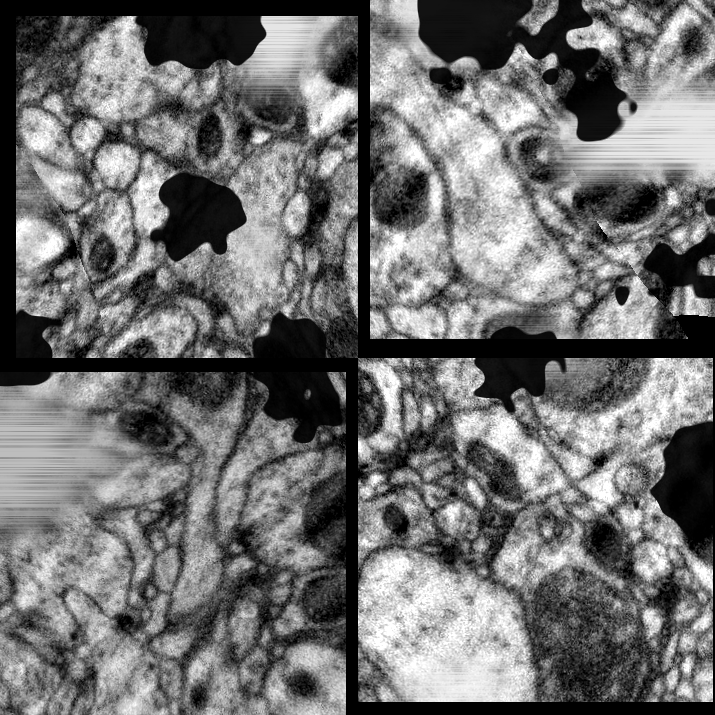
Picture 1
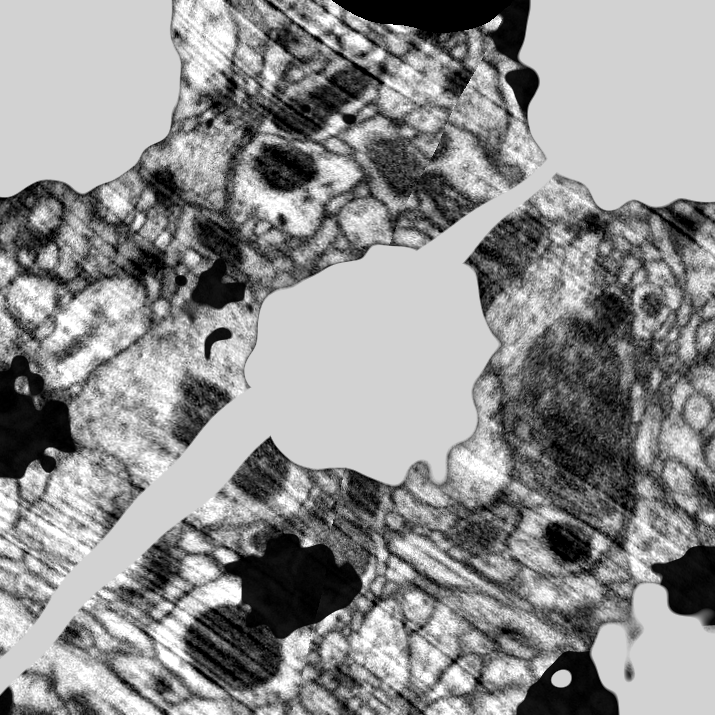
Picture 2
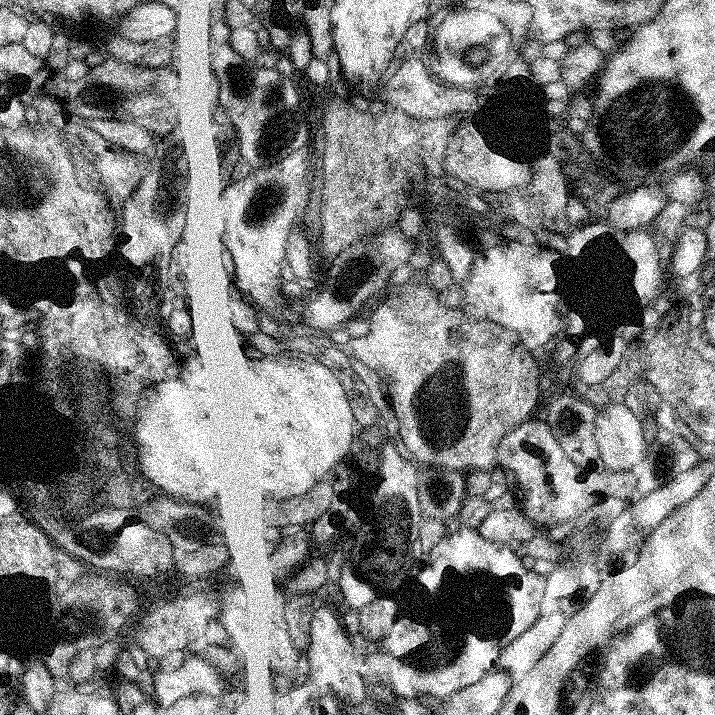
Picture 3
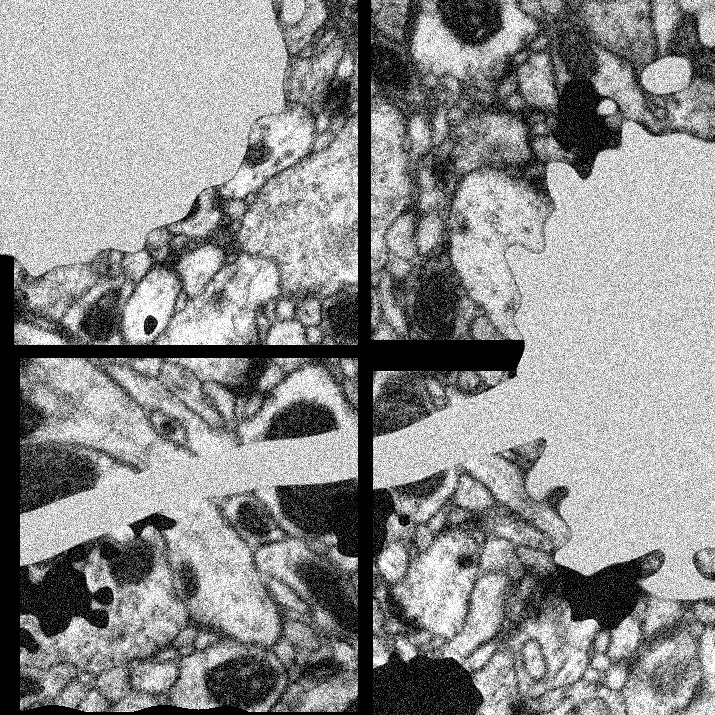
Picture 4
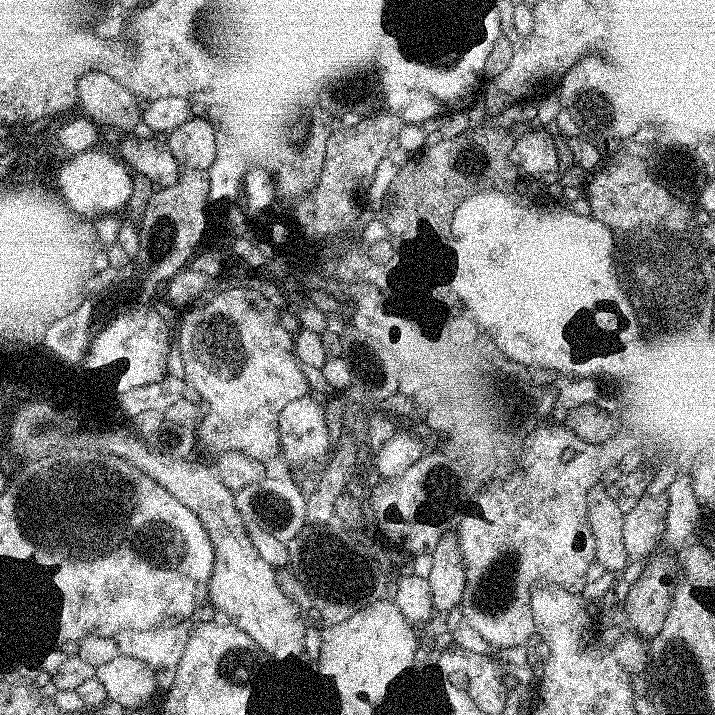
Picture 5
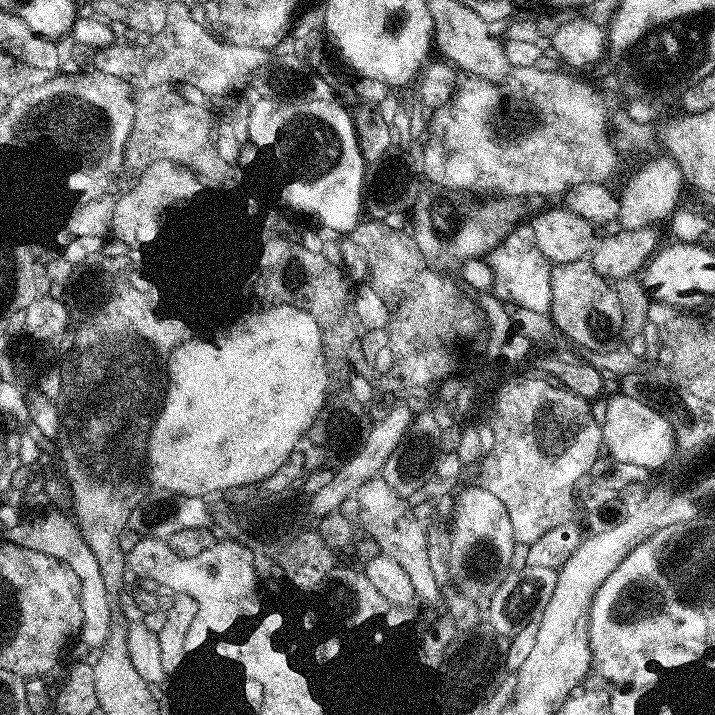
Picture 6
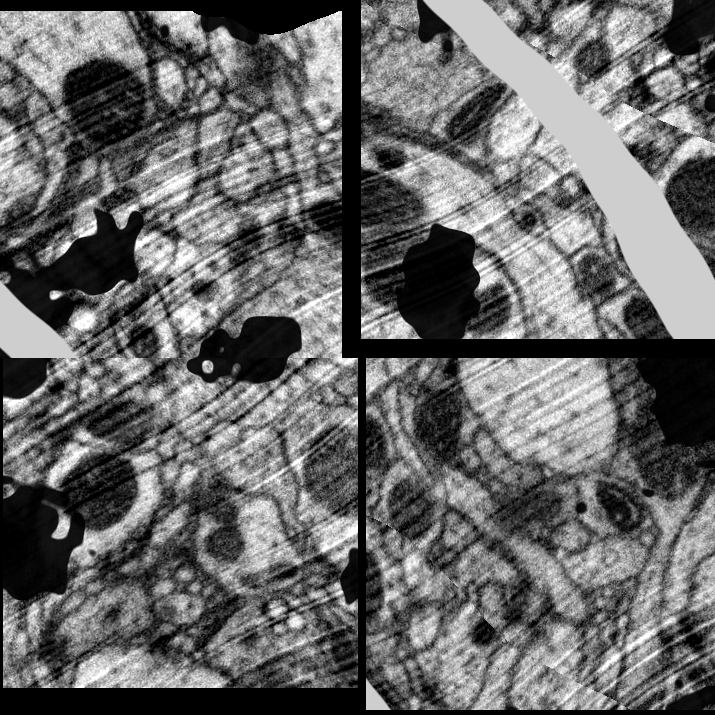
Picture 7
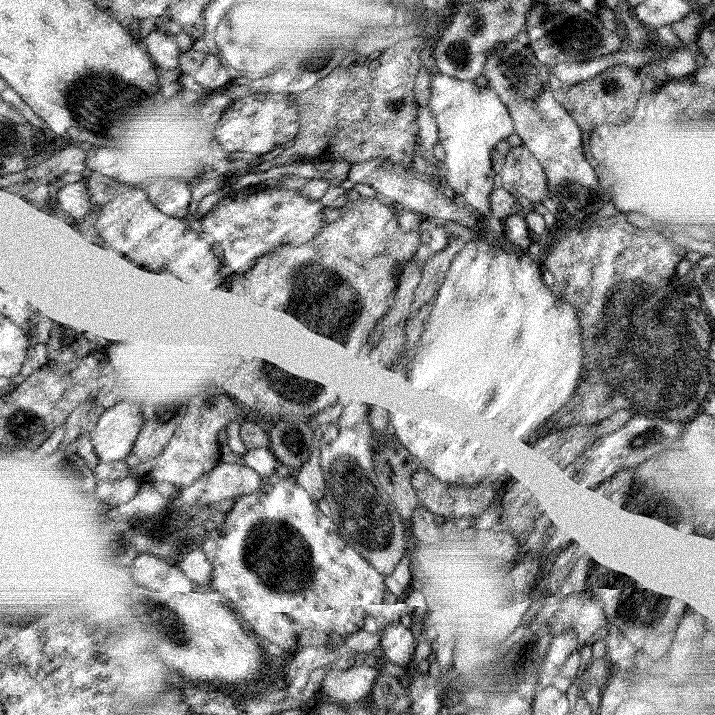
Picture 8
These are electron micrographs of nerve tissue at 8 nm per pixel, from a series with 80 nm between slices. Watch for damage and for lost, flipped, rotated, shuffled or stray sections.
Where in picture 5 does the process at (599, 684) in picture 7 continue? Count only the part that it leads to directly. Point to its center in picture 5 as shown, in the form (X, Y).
(644, 527)

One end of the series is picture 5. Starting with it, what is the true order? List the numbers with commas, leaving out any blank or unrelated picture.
5, 6, 1, 7, 4, 2, 3, 8

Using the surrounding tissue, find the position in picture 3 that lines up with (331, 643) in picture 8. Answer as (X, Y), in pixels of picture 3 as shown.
(423, 711)

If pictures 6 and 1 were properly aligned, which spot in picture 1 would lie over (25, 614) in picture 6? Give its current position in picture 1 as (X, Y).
(294, 516)

